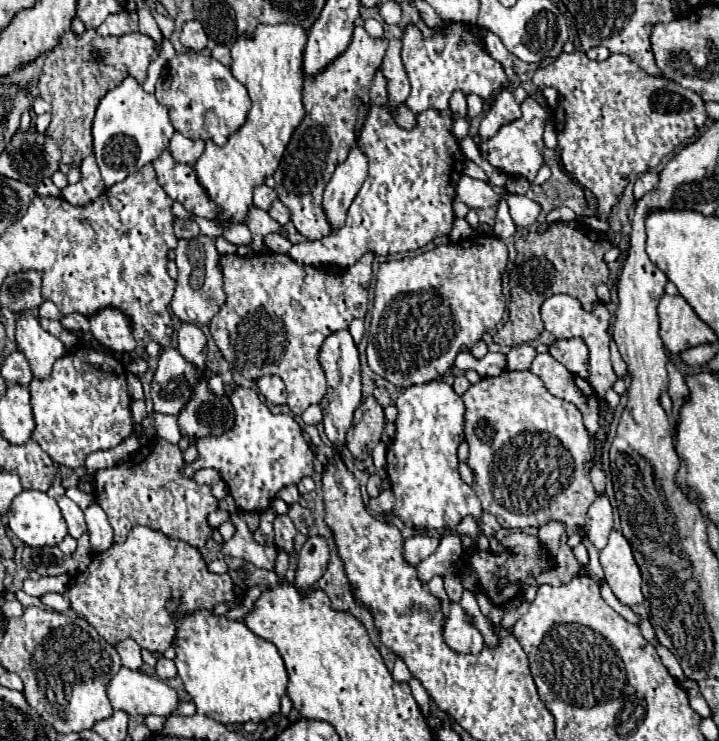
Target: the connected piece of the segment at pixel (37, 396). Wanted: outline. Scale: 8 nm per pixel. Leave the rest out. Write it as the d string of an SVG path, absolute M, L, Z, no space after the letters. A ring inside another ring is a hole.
M76 347L54 363L50 379L32 379L30 395L36 421L32 439L54 463L82 467L90 453L116 447L134 431L126 369L110 353Z

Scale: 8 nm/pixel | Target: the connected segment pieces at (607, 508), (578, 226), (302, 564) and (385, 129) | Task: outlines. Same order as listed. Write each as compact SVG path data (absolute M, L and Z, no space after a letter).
M600 493L596 501L590 505L584 525L586 537L594 543L596 549L604 549L608 535L612 531L612 505L606 493Z
M572 221L572 223L552 223L544 233L528 233L524 237L520 237L516 241L516 251L518 257L514 261L514 269L510 271L510 302L508 305L509 317L502 329L493 337L494 343L498 345L508 345L508 347L516 347L520 343L538 339L540 333L544 331L542 319L540 319L540 305L546 297L554 295L554 293L566 293L570 297L576 297L584 309L592 309L596 303L596 287L600 283L608 283L608 265L604 263L604 253L606 249L612 247L610 241L600 239L600 235L590 229L588 225L584 225L582 221Z
M312 535L300 549L300 561L296 571L296 587L302 591L310 591L314 583L324 575L330 559L328 543L322 535Z
M390 39L388 41L388 49L386 49L386 57L382 61L382 75L388 81L388 95L390 95L390 107L372 107L366 123L362 127L360 133L360 141L362 141L362 149L370 161L370 169L368 169L368 177L364 181L364 185L360 187L356 199L352 201L346 221L344 225L340 225L336 231L332 231L328 237L316 239L316 241L304 241L293 245L288 255L294 261L302 265L338 265L342 269L354 265L366 251L374 251L376 257L388 257L394 253L406 253L406 251L414 251L422 245L432 243L438 237L444 237L450 233L452 223L454 223L454 197L456 197L456 183L462 177L464 171L464 163L466 157L460 151L458 141L452 135L452 117L442 117L444 113L428 109L420 115L416 115L418 125L412 131L406 131L402 127L398 127L394 123L394 117L390 113L390 109L398 107L400 103L406 101L406 97L410 95L410 83L408 83L408 75L406 69L402 65L400 59L400 51L402 51L402 41L400 39Z

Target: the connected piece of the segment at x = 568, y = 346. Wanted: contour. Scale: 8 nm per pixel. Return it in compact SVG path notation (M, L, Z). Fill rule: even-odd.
M562 339L550 345L550 355L562 363L570 373L580 375L582 379L588 377L588 347L582 339Z

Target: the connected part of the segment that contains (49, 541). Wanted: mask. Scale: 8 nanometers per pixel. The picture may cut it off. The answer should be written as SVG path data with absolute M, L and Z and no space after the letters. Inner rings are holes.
M22 491L16 495L8 513L8 529L28 547L60 545L68 535L56 499L42 491Z

